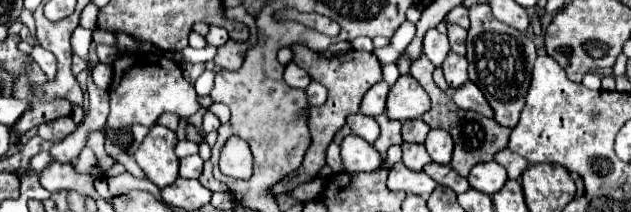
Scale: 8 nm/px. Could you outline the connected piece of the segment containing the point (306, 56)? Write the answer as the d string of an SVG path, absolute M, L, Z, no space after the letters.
M294 44L292 46L292 52L294 52L294 64L298 64L300 68L304 68L312 80L328 86L328 100L324 102L324 106L320 108L310 108L308 110L308 126L312 130L312 146L310 150L306 152L304 156L304 162L300 166L300 170L294 170L292 174L288 174L288 178L280 180L276 186L272 186L272 194L286 194L290 192L292 188L296 188L298 184L302 182L308 182L312 180L318 170L324 166L324 154L326 154L326 148L328 144L332 142L334 134L346 124L346 116L352 114L352 112L358 112L360 108L360 102L362 102L362 96L368 92L368 88L372 88L376 82L382 80L382 66L378 62L378 58L372 54L372 52L362 52L362 50L348 50L340 56L332 56L332 58L326 58L318 52L312 52L310 48L306 46L300 46L300 44Z

